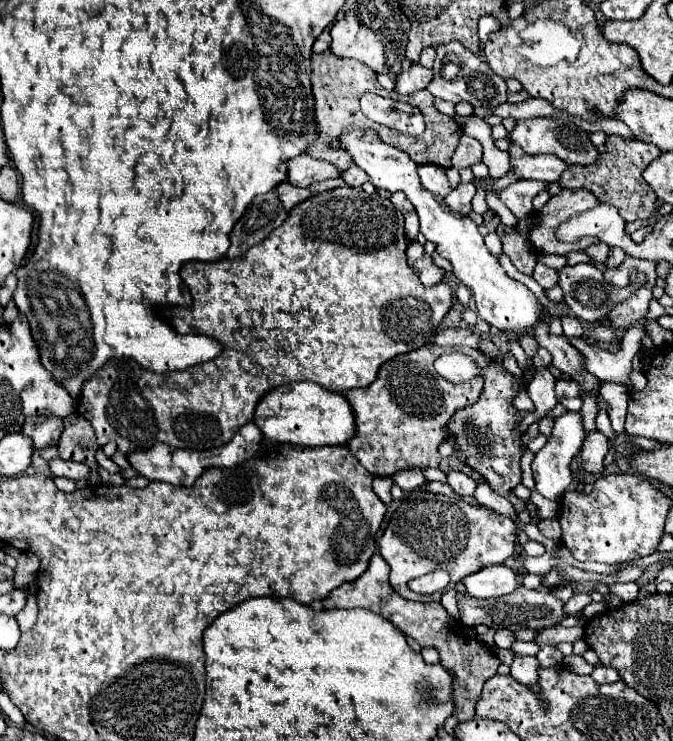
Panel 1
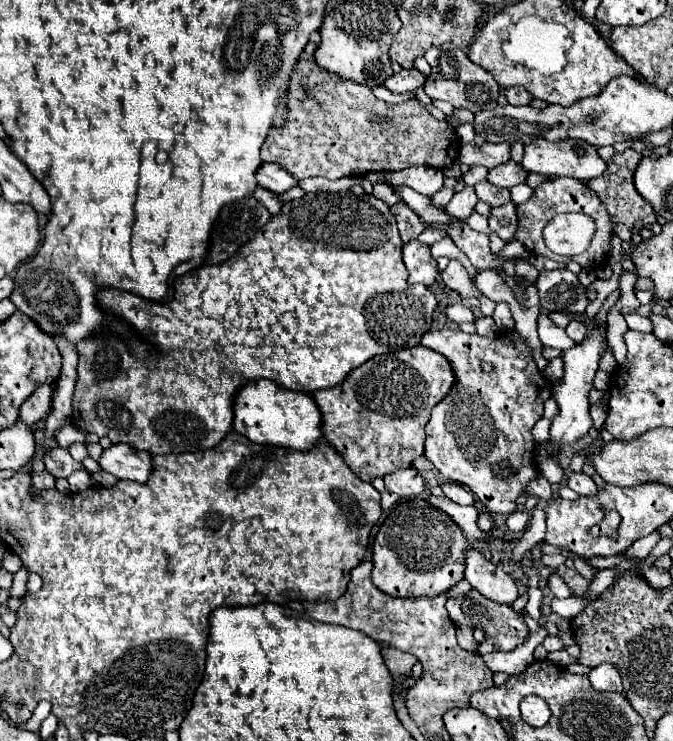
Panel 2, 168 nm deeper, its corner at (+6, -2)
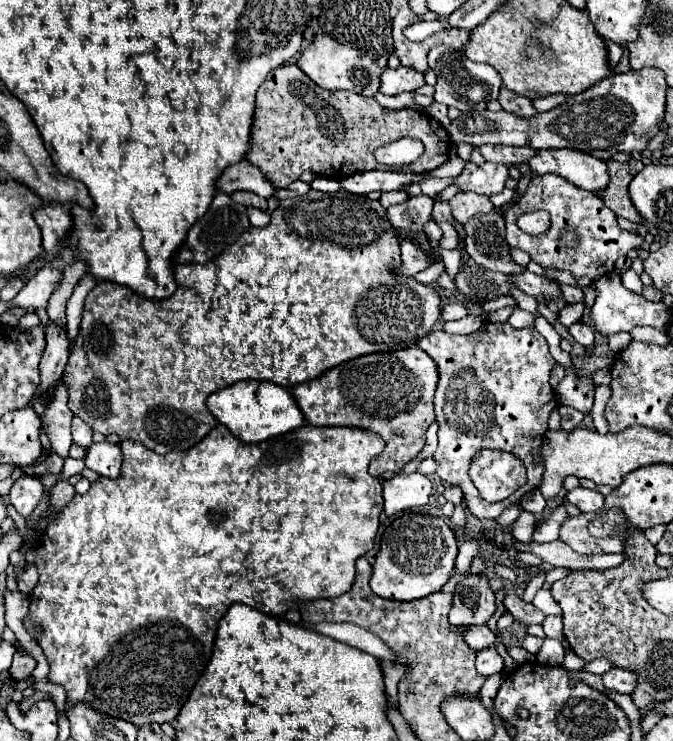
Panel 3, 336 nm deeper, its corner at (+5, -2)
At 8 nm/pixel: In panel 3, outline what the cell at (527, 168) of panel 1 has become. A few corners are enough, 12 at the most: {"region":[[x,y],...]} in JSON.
{"region":[[468,162],[456,178],[460,190],[490,196],[502,192],[508,166]]}

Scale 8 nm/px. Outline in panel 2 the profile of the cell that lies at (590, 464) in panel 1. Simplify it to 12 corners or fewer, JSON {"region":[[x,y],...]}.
{"region":[[569,474],[567,486],[579,496],[597,494],[595,482],[585,474]]}

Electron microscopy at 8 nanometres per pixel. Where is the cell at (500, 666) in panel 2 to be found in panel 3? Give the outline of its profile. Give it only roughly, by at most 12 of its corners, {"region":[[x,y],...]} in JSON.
{"region":[[494,648],[476,652],[476,668],[484,676],[502,672],[504,660]]}

